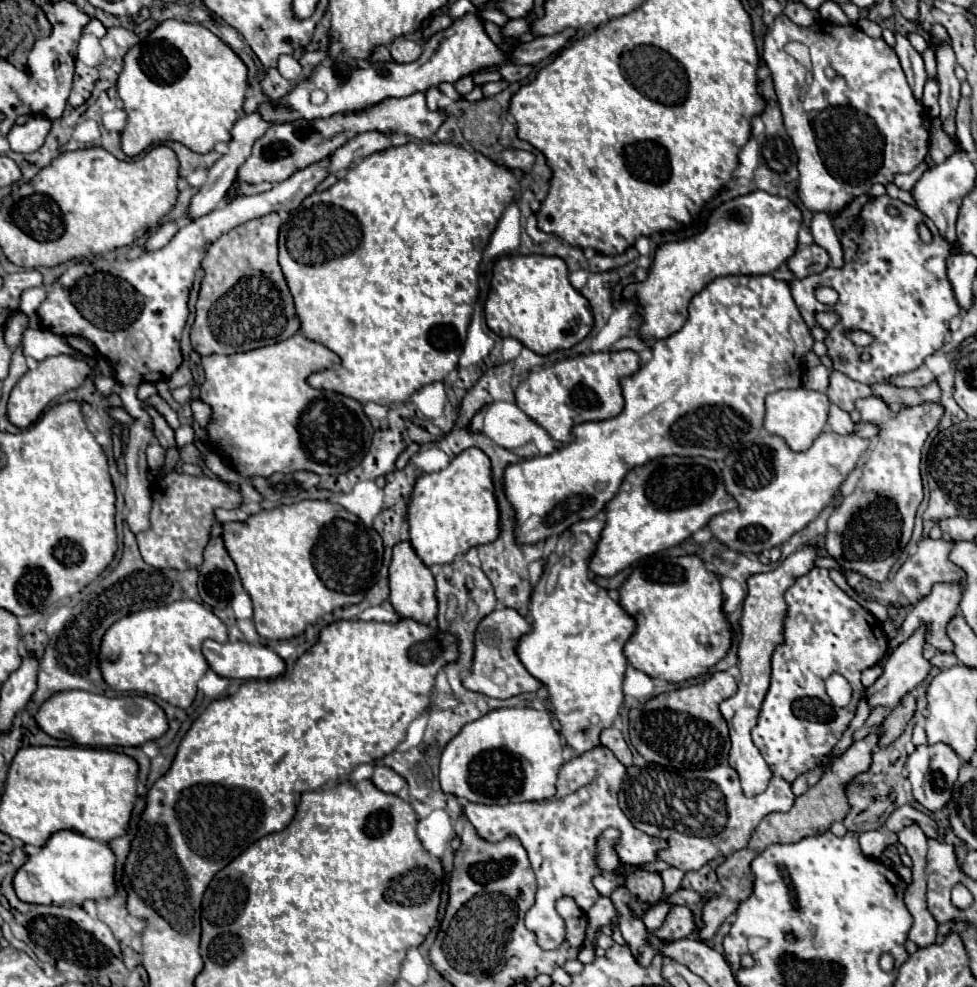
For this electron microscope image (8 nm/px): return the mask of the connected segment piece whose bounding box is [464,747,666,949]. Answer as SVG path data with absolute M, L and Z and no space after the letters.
M594 747L574 757L570 763L594 763L594 779L584 781L580 789L568 793L558 801L510 803L504 807L468 803L464 807L466 819L472 823L472 827L482 839L498 843L498 837L514 835L522 841L524 849L528 851L532 869L538 879L538 891L534 907L526 913L526 927L536 933L538 945L542 949L556 949L564 941L564 921L554 909L556 899L570 895L576 899L582 911L588 911L598 899L598 891L592 885L592 877L600 873L600 869L594 865L594 845L598 835L606 827L616 827L622 833L618 841L618 855L622 857L624 865L640 865L656 861L656 851L666 847L666 841L634 829L634 825L630 825L628 817L618 807L618 791L626 767L614 757L610 749Z

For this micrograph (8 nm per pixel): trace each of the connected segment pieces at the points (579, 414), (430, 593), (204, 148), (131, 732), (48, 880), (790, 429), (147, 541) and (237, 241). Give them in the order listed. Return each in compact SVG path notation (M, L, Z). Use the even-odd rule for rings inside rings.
M620 351L620 353L590 353L582 357L564 359L560 363L554 363L552 367L538 367L530 371L528 379L522 381L516 387L516 405L542 429L548 431L548 435L554 441L570 443L572 433L570 429L584 421L604 421L610 417L616 417L624 407L624 397L620 391L620 379L636 373L640 369L640 359L634 351Z
M398 543L394 547L394 557L390 563L390 603L400 619L414 619L424 625L432 625L438 615L438 599L436 599L436 581L432 571L420 561L414 553L412 545Z
M162 21L144 41L124 55L124 67L116 83L128 115L128 123L120 135L122 151L128 157L136 157L154 143L178 141L196 153L208 153L218 141L230 141L230 129L242 115L242 101L248 87L246 77L246 65L212 31L200 23Z
M58 691L34 715L38 727L54 739L68 739L82 747L140 747L168 731L164 711L144 695L106 697L88 691Z
M56 831L36 855L28 855L26 863L16 871L12 887L20 901L74 907L86 899L112 897L116 857L108 843L94 841L74 831Z
M782 389L776 393L770 393L766 397L766 417L764 417L764 429L770 435L778 435L786 441L786 445L792 451L806 451L814 439L824 431L828 421L828 407L830 401L824 393L808 391L808 389Z
M176 471L160 477L152 487L150 529L136 535L139 551L144 561L158 569L166 569L166 567L182 569L182 571L190 567L200 569L202 551L210 539L210 529L214 525L214 507L238 509L240 501L242 501L240 493L232 485L220 479L178 475ZM190 535L194 535L194 543Z
M268 213L264 217L234 227L208 247L206 257L202 259L202 269L206 275L202 279L200 295L196 301L196 321L190 331L190 343L194 351L198 351L202 357L212 353L230 355L238 351L250 351L256 347L284 341L300 331L300 321L294 311L292 295L278 265L278 229L278 213Z

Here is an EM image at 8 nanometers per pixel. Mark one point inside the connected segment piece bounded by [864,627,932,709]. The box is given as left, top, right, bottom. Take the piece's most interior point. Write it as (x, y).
(905, 669)

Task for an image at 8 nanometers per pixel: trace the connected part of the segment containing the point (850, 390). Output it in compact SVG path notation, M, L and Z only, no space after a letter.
M832 371L830 375L830 387L828 387L828 397L834 401L840 409L844 411L854 411L854 401L860 397L870 397L872 389L868 385L862 385L858 381L852 381L844 373Z

